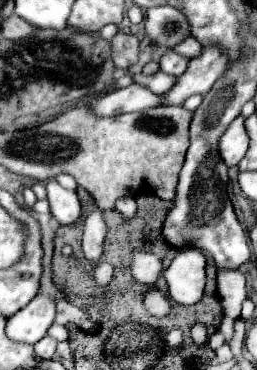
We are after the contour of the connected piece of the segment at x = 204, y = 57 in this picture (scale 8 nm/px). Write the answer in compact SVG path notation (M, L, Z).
M204 46L202 52L190 60L188 70L178 76L178 86L166 92L166 98L170 98L166 106L184 104L184 100L192 94L206 94L214 86L214 82L226 74L228 66L230 60L222 46Z

